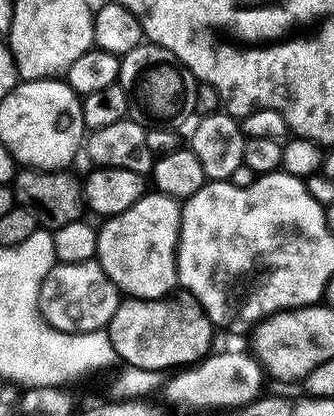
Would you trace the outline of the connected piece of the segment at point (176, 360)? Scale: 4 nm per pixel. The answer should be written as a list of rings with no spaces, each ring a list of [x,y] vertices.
[[[173,293],[162,299],[121,298],[106,330],[117,360],[129,363],[129,368],[137,371],[164,373],[167,367],[183,369],[199,363],[213,350],[214,325],[200,302],[187,293]]]

